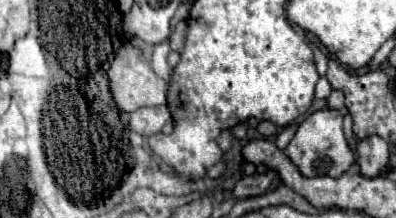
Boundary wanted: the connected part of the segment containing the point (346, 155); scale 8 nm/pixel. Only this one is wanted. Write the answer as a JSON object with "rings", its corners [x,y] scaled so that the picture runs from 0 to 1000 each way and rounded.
{"rings":[[[798,505],[788,514],[747,596],[737,651],[717,688],[727,725],[768,789],[768,807],[859,807],[894,752],[894,706],[864,606],[864,523],[854,505]]]}

